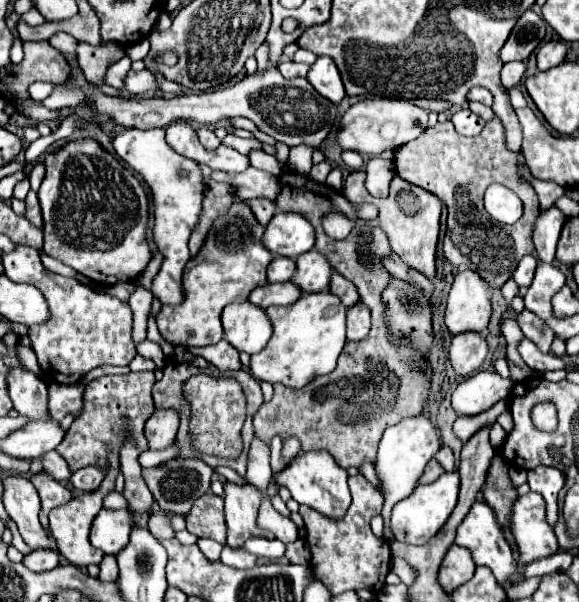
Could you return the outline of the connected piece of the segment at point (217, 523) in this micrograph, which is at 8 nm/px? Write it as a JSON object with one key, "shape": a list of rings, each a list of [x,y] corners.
{"shape":[[[213,493],[199,497],[185,519],[189,533],[205,539],[215,539],[217,543],[225,545],[225,515],[221,497]]]}

